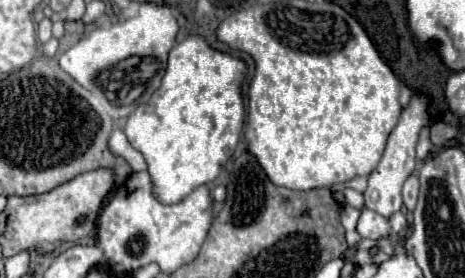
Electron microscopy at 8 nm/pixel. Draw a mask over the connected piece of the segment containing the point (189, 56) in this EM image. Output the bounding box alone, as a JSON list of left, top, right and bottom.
[125,34,247,204]

